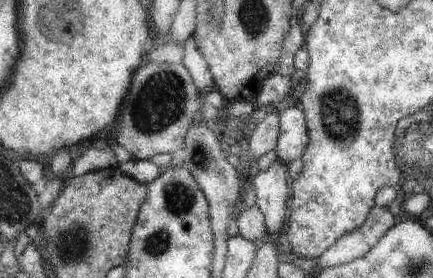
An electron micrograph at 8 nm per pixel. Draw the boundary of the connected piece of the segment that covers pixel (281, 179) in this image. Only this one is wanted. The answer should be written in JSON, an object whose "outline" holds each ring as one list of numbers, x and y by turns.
{"outline":[[277,159,265,171,250,176,258,191,258,205,266,220,268,235,280,235,285,231,284,221,289,215,288,202,292,184,288,177,288,166]]}

